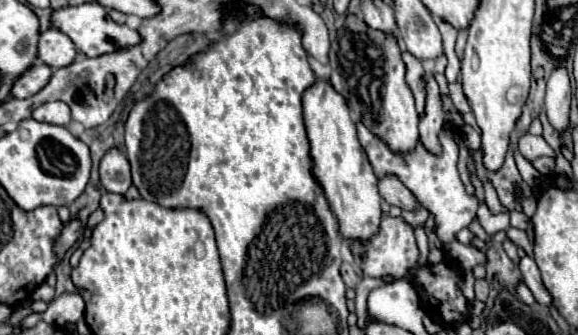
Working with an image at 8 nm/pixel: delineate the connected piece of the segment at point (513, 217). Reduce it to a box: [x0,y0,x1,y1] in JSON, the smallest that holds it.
[510,210,529,230]

